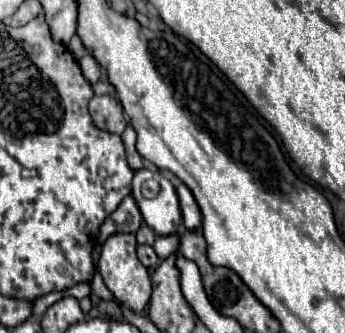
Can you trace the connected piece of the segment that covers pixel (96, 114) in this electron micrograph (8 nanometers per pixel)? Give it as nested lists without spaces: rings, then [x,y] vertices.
[[[94,96],[90,100],[90,116],[96,128],[104,132],[122,134],[126,122],[122,118],[122,106],[114,96]]]

